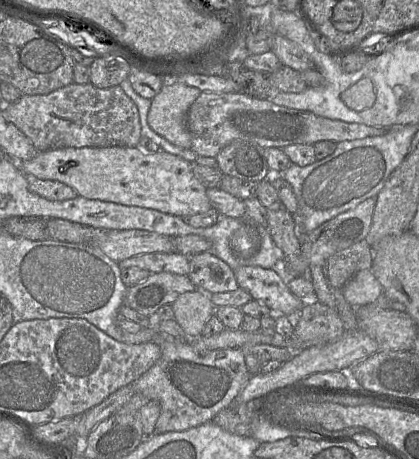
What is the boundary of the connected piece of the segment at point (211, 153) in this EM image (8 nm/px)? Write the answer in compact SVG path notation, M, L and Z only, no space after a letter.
M202 92L188 110L187 128L191 135L190 150L199 156L214 158L222 148L236 140L254 142L262 148L283 148L293 144L314 145L323 140L341 142L381 136L388 129L332 120L237 92Z

